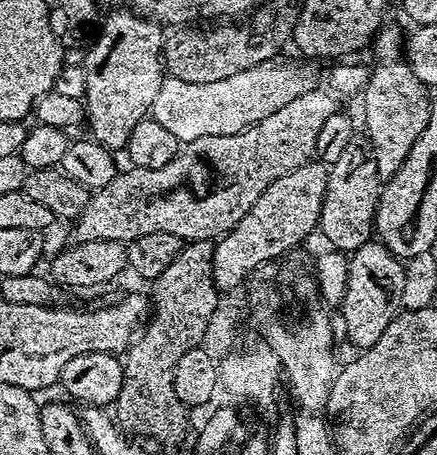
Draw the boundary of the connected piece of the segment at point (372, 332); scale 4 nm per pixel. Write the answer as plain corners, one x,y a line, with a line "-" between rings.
371,241
352,252
348,259
346,291
340,296
342,323
354,349
365,349
380,341
384,329
403,310
404,263
398,256
386,250
381,243

